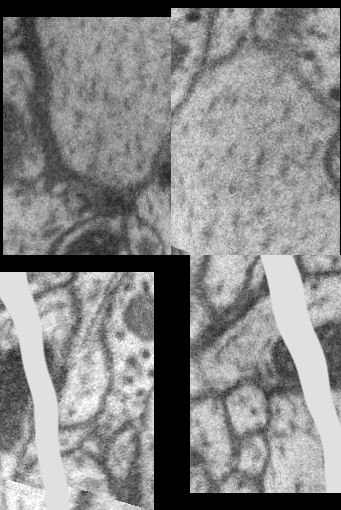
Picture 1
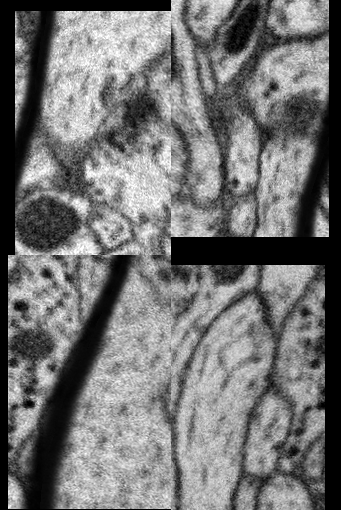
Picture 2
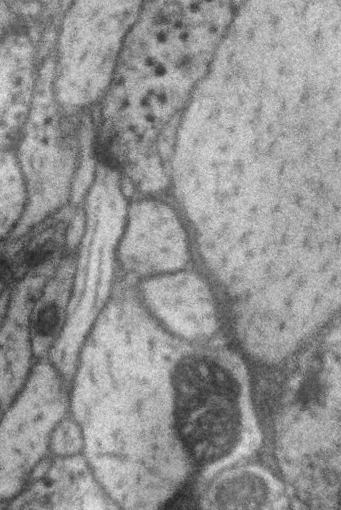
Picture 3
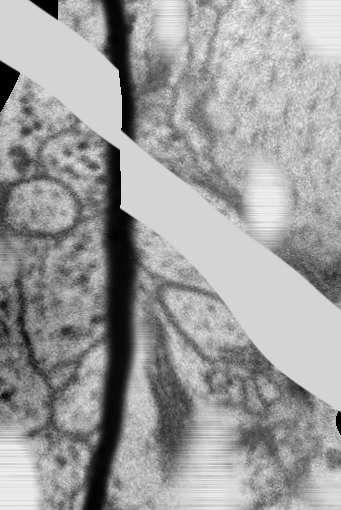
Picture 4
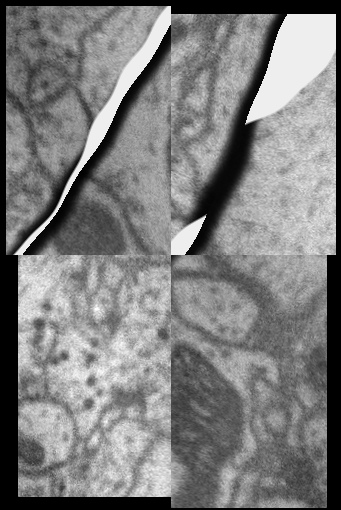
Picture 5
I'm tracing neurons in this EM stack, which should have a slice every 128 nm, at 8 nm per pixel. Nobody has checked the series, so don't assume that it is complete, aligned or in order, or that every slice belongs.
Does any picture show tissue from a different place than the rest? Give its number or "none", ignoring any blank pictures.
none

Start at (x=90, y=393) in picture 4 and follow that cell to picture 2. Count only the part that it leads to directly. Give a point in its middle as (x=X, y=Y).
(x=184, y=232)

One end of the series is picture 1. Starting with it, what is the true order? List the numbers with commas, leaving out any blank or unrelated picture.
1, 2, 3, 5, 4

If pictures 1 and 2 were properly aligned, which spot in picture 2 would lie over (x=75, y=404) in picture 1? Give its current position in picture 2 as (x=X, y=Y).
(x=263, y=428)

